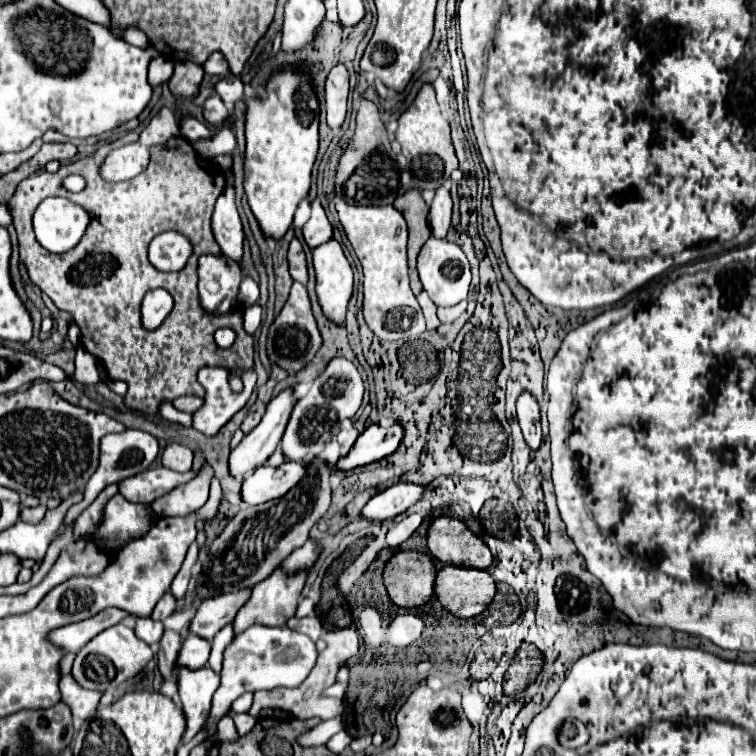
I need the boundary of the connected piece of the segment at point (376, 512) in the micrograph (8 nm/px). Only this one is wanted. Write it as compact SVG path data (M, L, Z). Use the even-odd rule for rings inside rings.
M394 484L386 488L384 492L372 496L368 504L362 508L360 518L364 520L388 520L402 512L406 512L410 506L414 506L422 498L424 488L418 484Z

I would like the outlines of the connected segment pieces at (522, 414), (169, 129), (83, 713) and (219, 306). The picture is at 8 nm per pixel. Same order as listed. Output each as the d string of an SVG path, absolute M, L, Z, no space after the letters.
M520 394L518 398L518 424L522 428L524 440L532 450L540 448L542 442L542 428L540 428L540 408L538 402L528 394Z
M162 108L140 132L140 142L146 146L154 146L178 135L179 126L173 111L170 108Z
M64 674L60 680L60 692L62 692L62 702L66 702L72 708L74 718L88 720L102 698L104 692L94 692L88 688L82 688L72 674Z
M200 256L198 258L198 290L202 308L208 312L228 312L236 304L240 286L240 266L226 256Z

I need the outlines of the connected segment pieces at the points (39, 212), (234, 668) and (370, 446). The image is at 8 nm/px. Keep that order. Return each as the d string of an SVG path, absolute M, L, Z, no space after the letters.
M46 198L34 212L38 242L54 254L68 252L84 236L90 214L68 198Z
M254 624L246 632L236 636L224 652L224 664L220 674L222 684L212 698L210 716L206 724L202 726L202 730L206 730L206 744L212 746L216 742L218 722L222 720L222 716L230 712L230 704L238 696L246 692L256 692L256 690L272 690L280 686L294 688L302 684L302 680L306 680L306 676L312 672L316 658L318 658L316 644L306 634L294 632L288 626L268 628L268 626Z
M396 424L392 428L380 428L380 426L370 426L368 430L364 430L358 440L356 446L350 448L350 452L346 456L342 456L334 468L336 470L352 470L358 466L366 466L372 464L376 460L382 460L386 456L390 456L398 444L402 440L402 428Z

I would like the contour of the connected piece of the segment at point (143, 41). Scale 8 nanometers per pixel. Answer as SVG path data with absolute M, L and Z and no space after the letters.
M128 28L128 30L124 30L124 40L126 40L128 44L132 44L133 46L142 49L149 45L149 40L144 36L144 32L140 32L140 30L136 30L136 28Z

